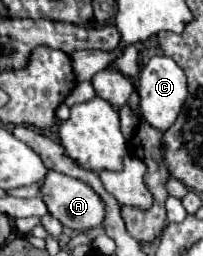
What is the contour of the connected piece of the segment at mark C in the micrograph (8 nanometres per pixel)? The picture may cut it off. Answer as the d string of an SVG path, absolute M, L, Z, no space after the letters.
M153 56L141 70L139 74L139 96L141 96L141 116L155 126L157 130L165 132L167 128L173 126L177 120L181 106L187 98L187 82L185 82L185 72L167 56Z

